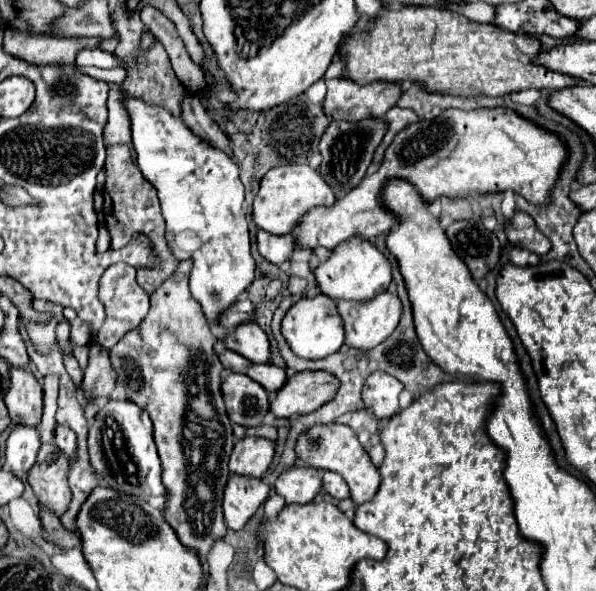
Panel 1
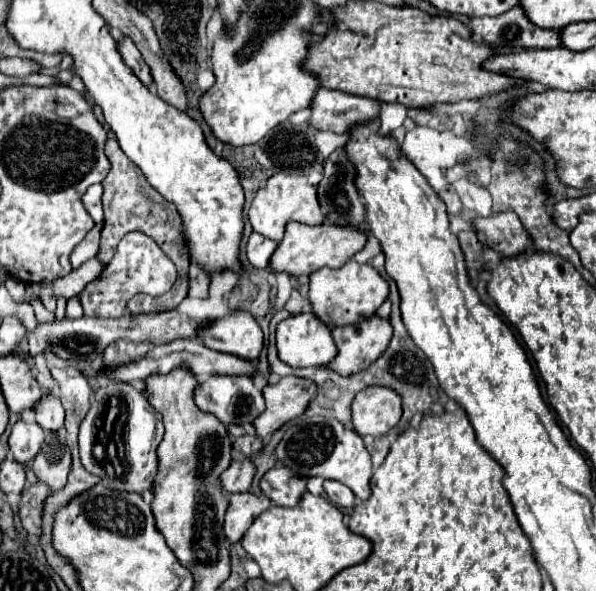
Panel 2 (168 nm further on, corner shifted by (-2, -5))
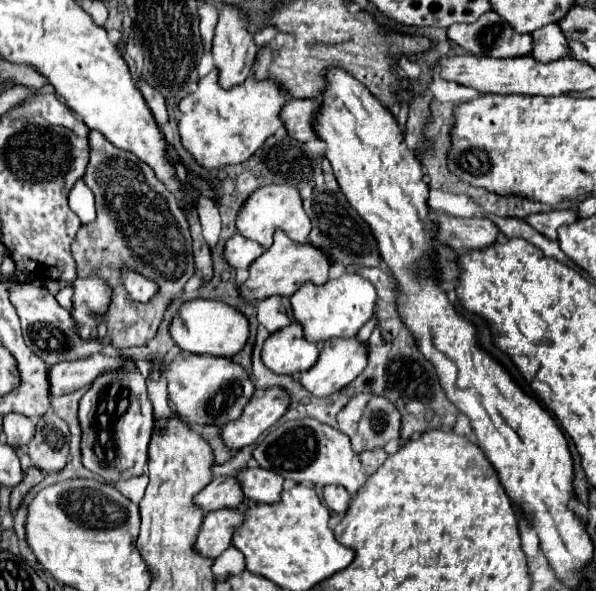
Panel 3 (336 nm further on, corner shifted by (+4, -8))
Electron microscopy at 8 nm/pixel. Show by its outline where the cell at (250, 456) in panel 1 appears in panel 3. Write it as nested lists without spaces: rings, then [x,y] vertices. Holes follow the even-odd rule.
[[[232,476],[214,478],[200,494],[194,496],[194,504],[206,514],[222,508],[238,508],[242,502],[244,494],[240,492],[236,478]]]

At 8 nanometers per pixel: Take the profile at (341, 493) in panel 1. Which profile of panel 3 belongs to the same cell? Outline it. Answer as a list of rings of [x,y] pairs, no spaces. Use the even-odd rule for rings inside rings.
[[[326,486],[324,488],[324,502],[334,512],[346,512],[350,504],[350,494],[342,486]]]

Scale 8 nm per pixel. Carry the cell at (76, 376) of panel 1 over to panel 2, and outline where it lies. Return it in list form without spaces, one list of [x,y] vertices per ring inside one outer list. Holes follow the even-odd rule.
[[[32,299],[32,303],[30,304],[34,309],[38,323],[52,323],[54,321],[54,314],[48,311],[39,299]]]

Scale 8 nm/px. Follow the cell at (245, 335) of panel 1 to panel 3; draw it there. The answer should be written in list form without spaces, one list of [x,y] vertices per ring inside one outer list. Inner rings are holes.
[[[194,298],[184,302],[174,314],[170,324],[170,336],[176,342],[176,346],[180,346],[186,352],[232,358],[244,348],[248,340],[248,320],[244,314],[240,314],[236,308],[224,302]]]

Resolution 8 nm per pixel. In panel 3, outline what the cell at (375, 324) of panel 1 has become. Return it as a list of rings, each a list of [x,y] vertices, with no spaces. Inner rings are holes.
[[[356,338],[328,340],[318,362],[300,374],[300,384],[314,396],[330,396],[348,386],[368,362],[368,350]]]

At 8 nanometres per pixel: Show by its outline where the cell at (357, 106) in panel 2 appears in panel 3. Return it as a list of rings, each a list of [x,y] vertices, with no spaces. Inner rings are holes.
[[[288,100],[284,104],[280,118],[290,138],[298,142],[308,142],[316,138],[316,132],[312,128],[312,116],[316,114],[316,110],[318,110],[316,100]]]

